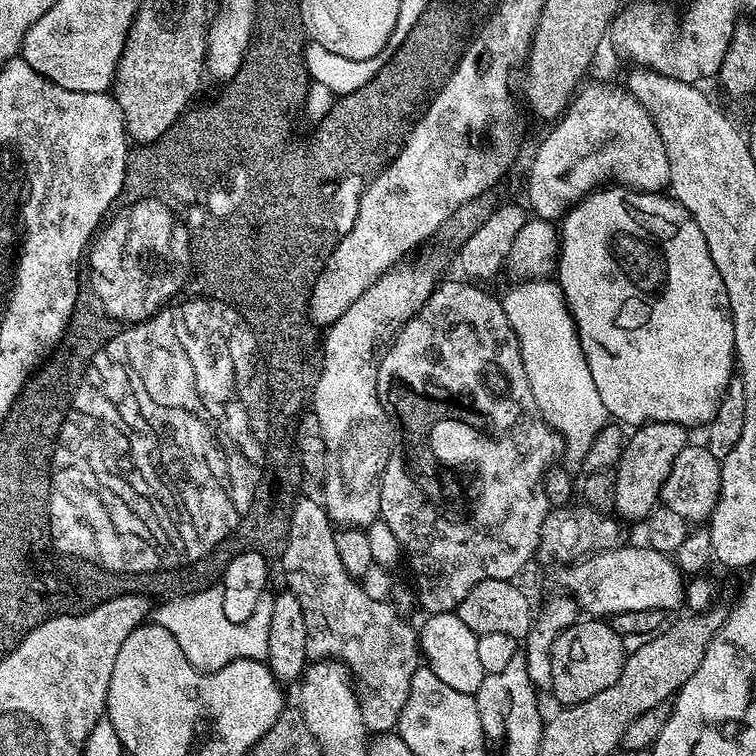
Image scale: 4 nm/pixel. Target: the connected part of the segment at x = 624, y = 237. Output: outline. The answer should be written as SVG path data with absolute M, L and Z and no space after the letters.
M605 186L571 205L559 221L558 231L560 254L554 276L564 292L565 302L572 313L585 352L586 363L590 366L590 373L609 417L624 426L639 426L650 422L678 422L689 430L695 429L695 424L707 426L718 410L726 386L734 378L736 347L726 286L722 282L722 274L718 274L718 266L714 266L714 258L710 258L710 250L706 246L706 238L702 238L702 230L698 230L698 222L694 222L690 213L671 195L638 192L623 186Z

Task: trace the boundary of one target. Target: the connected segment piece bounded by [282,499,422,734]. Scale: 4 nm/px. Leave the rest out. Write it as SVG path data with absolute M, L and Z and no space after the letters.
M297 499L292 506L288 536L284 539L284 580L287 591L293 592L302 604L306 617L306 654L309 661L340 661L354 677L355 691L359 697L360 722L369 733L391 732L399 725L402 706L406 704L410 678L414 670L422 667L422 653L417 629L396 613L387 599L375 600L363 590L361 581L351 576L338 559L334 547L334 525L328 519L323 503L316 500Z

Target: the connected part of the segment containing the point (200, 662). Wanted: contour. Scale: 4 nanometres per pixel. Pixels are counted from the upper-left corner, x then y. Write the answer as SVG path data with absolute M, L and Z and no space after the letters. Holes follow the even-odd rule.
M205 590L176 594L173 600L157 607L154 612L155 623L162 625L182 646L188 661L200 672L217 672L235 660L260 658L260 644L270 642L270 610L272 606L256 604L256 615L248 619L247 624L232 624L224 616L223 591ZM160 608L160 609L159 609Z

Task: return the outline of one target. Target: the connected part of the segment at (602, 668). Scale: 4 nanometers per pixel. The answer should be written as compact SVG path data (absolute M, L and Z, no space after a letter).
M580 618L562 630L553 644L550 654L553 684L551 695L556 695L557 705L567 706L585 702L588 698L607 690L622 674L626 649L624 637L613 630L604 618Z

